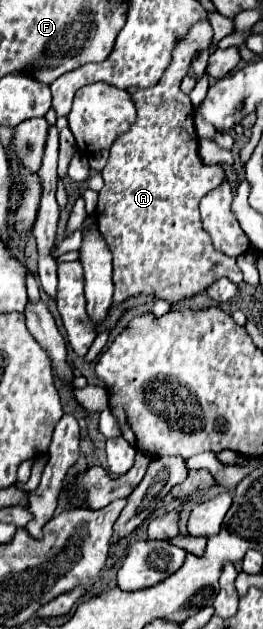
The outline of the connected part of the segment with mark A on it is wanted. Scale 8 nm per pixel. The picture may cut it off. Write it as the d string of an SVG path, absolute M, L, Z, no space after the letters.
M206 19L192 25L192 31L176 43L172 51L172 63L164 71L162 79L148 89L136 89L132 93L132 103L138 111L132 129L110 147L110 159L102 169L104 187L98 191L96 219L108 247L114 255L114 303L118 307L128 297L152 295L156 299L166 299L172 305L188 299L192 295L208 289L216 279L230 279L232 283L242 281L242 273L234 257L224 255L212 247L208 233L202 229L198 203L224 179L224 169L220 165L204 165L198 155L198 135L194 129L194 107L190 97L180 91L180 81L190 69L190 57L196 49L208 49L212 45L212 27Z

